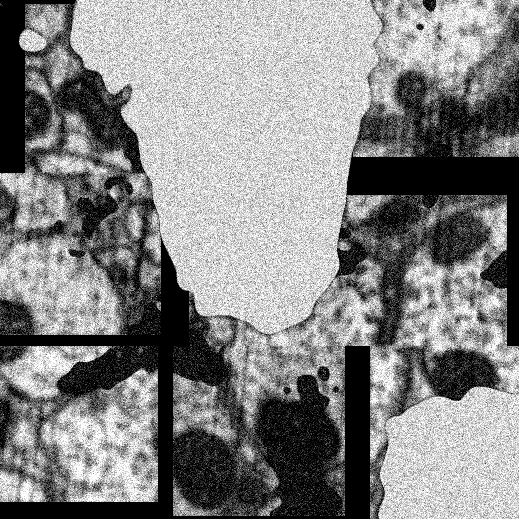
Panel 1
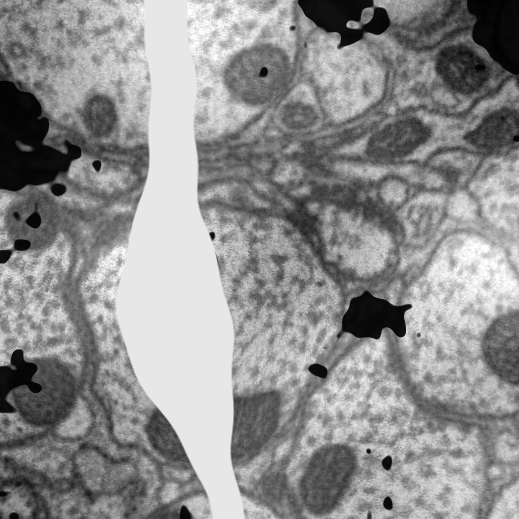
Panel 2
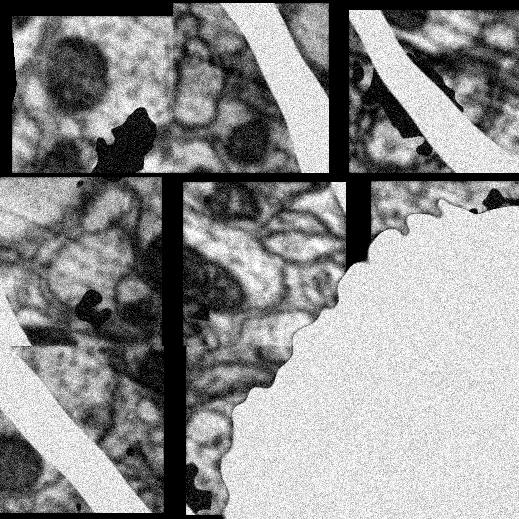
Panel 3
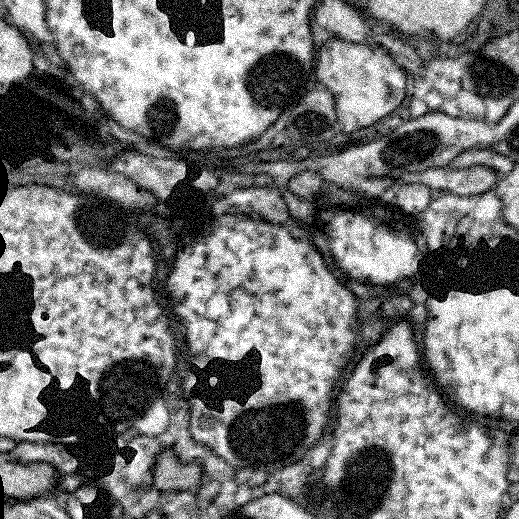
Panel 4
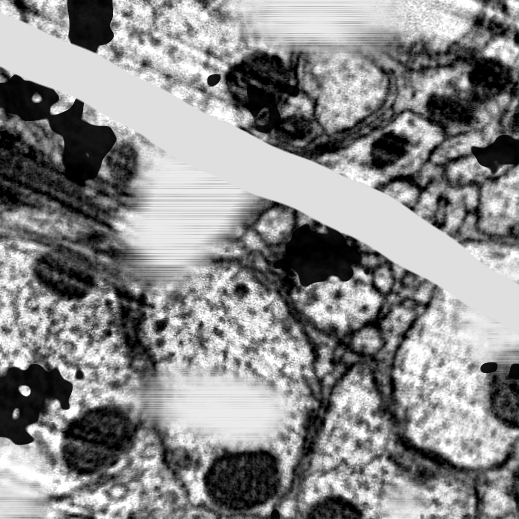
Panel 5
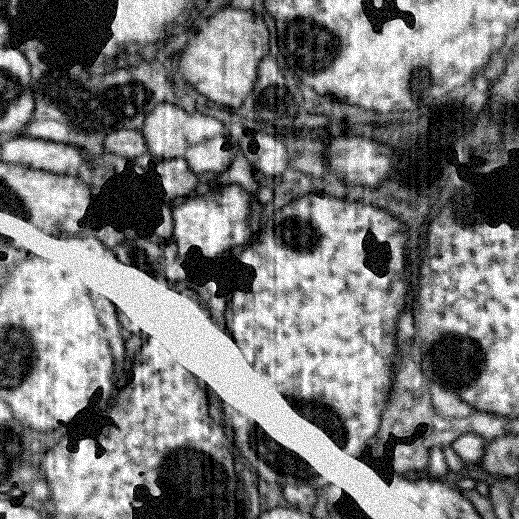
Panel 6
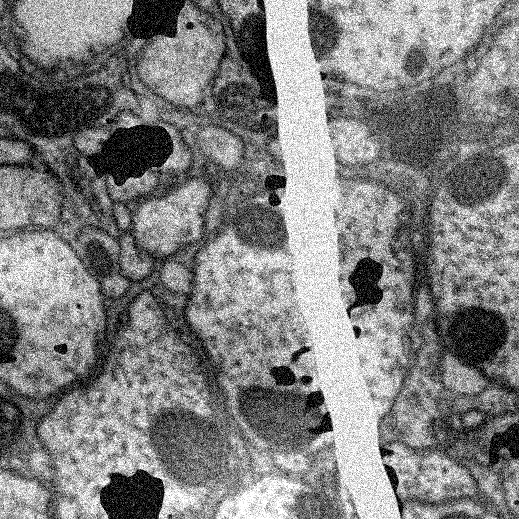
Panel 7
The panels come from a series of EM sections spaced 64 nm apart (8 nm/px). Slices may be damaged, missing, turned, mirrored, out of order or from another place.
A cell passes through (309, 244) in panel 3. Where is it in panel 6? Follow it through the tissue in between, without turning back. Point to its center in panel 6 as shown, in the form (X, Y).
(64, 159)

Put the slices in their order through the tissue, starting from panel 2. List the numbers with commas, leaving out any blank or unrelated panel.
2, 4, 3, 5, 1, 6, 7

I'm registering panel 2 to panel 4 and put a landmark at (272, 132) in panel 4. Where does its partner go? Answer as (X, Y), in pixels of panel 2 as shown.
(255, 124)

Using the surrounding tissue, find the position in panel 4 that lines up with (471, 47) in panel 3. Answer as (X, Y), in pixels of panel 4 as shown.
(339, 192)

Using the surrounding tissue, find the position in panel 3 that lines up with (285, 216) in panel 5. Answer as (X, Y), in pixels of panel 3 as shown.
(485, 25)

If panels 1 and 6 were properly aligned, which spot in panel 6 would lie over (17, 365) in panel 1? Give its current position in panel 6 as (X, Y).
(22, 395)

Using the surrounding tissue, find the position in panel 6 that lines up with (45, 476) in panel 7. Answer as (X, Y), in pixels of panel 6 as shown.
(42, 507)

